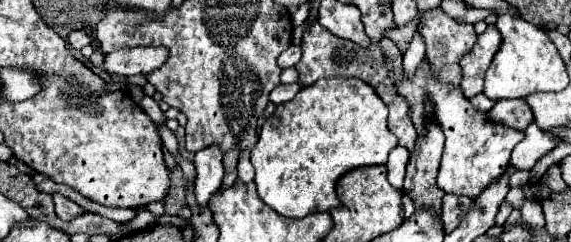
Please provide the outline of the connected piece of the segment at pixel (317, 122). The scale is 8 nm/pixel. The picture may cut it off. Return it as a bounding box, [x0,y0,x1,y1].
[250,77,398,219]

